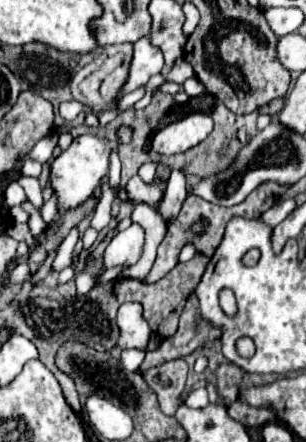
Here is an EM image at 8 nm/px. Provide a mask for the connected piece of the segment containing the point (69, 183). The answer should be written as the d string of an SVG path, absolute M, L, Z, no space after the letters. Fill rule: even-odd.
M84 134L74 138L74 142L52 160L50 186L58 196L58 204L56 204L58 210L66 212L78 208L86 198L92 196L94 188L100 184L100 178L108 172L108 156L110 156L110 146L106 146L92 134Z

